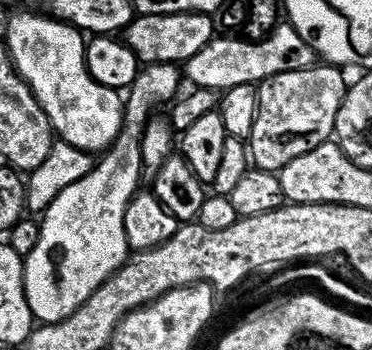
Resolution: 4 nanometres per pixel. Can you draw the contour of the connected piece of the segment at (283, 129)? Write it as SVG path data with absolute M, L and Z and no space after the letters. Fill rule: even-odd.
M316 63L307 69L284 71L257 82L258 110L248 138L248 157L253 168L271 171L280 170L289 161L296 159L296 155L304 155L304 151L312 151L312 147L316 147L334 137L336 115L340 111L341 101L345 99L348 88L348 81L342 78L341 71L343 72L343 70L337 64L335 65Z

